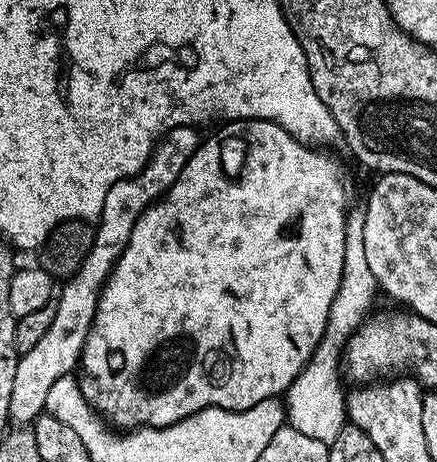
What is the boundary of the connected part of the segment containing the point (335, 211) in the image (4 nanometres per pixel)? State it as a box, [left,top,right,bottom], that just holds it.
[78,119,350,428]

